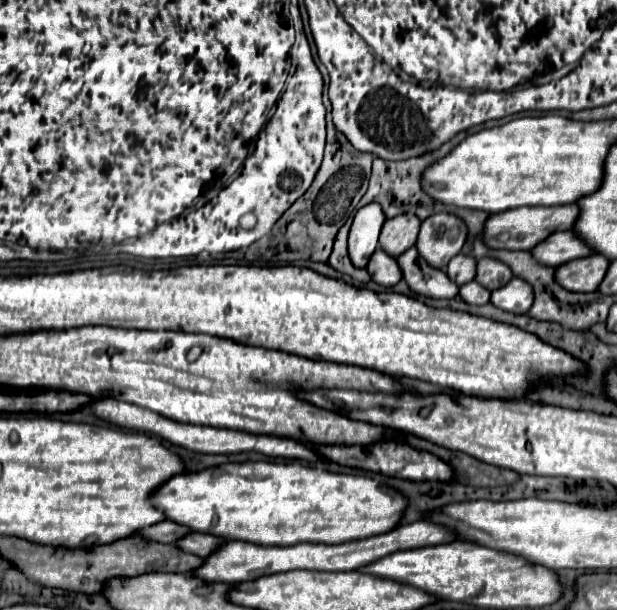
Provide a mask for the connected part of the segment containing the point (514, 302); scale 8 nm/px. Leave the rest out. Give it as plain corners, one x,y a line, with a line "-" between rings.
514,277
512,281
508,281
508,285
492,291
490,301
502,311
510,311
516,315
528,313
528,309
532,307
532,285
520,281
520,277

